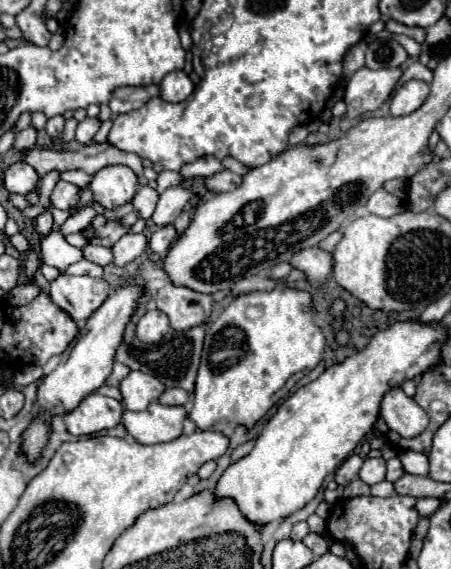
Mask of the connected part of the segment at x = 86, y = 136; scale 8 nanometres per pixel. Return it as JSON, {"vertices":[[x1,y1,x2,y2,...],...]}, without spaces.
{"vertices":[[86,117,84,121,80,121,78,129,76,129,76,141,80,143,90,143,96,135,96,131,100,129,102,121,98,117]]}

